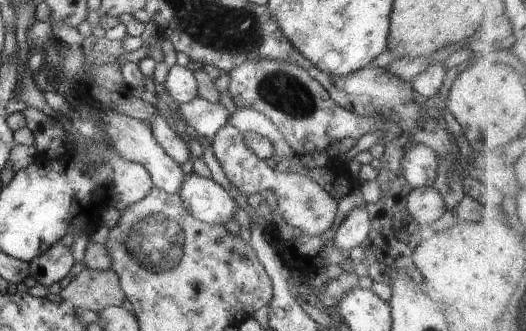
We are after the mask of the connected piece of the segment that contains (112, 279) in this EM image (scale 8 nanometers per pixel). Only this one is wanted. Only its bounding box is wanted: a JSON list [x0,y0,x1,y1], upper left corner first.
[59,268,126,313]

